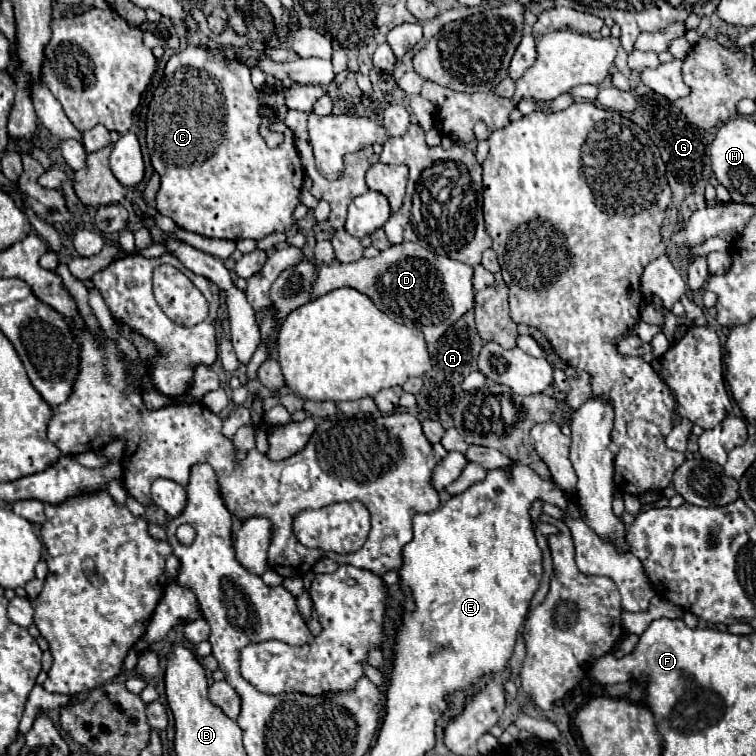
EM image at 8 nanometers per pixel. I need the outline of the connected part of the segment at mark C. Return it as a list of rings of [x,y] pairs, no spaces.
[[[184,49],[178,51],[170,57],[170,61],[166,63],[164,69],[164,79],[158,85],[158,89],[154,91],[154,97],[150,101],[150,113],[148,113],[148,123],[146,123],[146,145],[150,151],[150,161],[152,167],[156,169],[156,173],[160,173],[160,191],[156,195],[156,207],[162,215],[168,215],[170,219],[176,221],[178,227],[198,233],[202,237],[218,237],[218,239],[228,239],[228,241],[240,241],[240,239],[262,239],[270,233],[276,231],[286,231],[288,227],[294,225],[292,219],[292,211],[294,207],[300,203],[298,195],[304,183],[304,169],[294,145],[294,135],[292,131],[282,123],[282,125],[272,125],[270,131],[278,131],[284,135],[282,145],[278,147],[268,147],[266,139],[260,135],[260,115],[258,115],[258,91],[254,89],[254,85],[250,83],[250,67],[242,65],[242,61],[226,61],[226,57],[222,57],[222,53],[218,53],[218,49]]]

